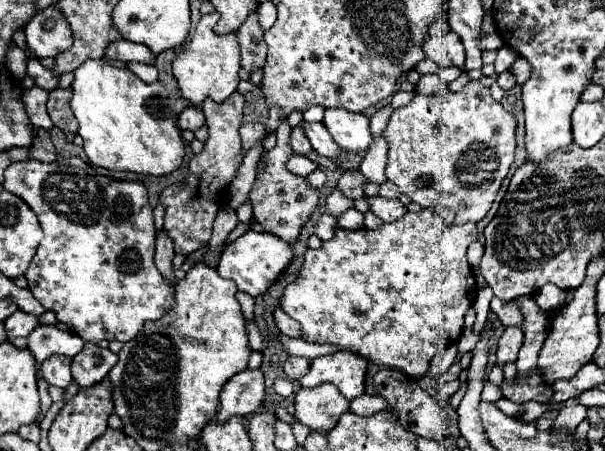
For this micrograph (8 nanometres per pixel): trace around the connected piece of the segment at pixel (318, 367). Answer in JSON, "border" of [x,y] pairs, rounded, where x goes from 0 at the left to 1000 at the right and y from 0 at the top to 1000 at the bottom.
{"border":[[[555,778],[549,787],[512,796],[506,831],[489,840],[496,858],[522,858],[529,849],[549,849],[572,885],[595,880],[602,871],[602,831],[608,800],[579,778]]]}

